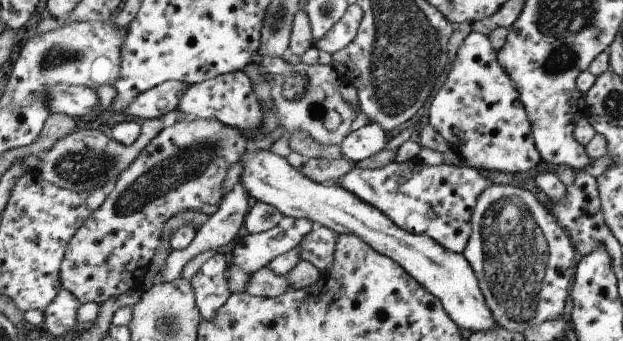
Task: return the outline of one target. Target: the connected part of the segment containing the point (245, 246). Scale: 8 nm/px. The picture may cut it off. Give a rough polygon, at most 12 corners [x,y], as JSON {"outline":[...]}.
{"outline":[[284,217],[271,230],[242,233],[230,255],[232,293],[299,245],[316,227]]}

